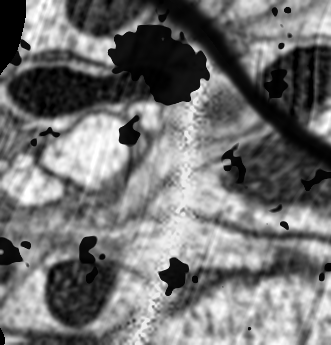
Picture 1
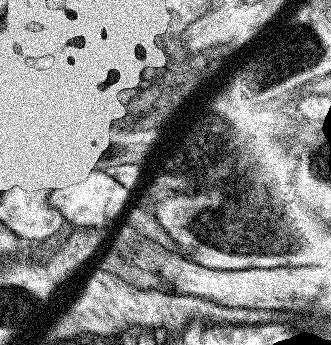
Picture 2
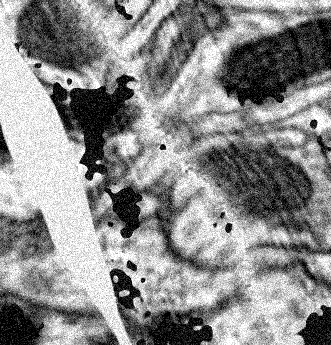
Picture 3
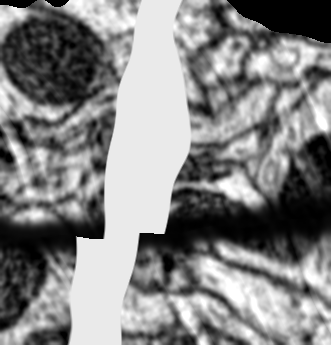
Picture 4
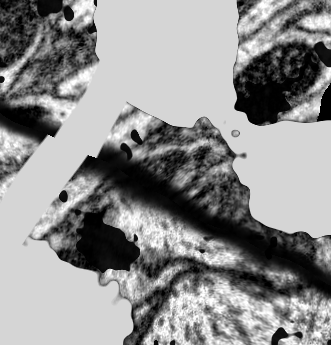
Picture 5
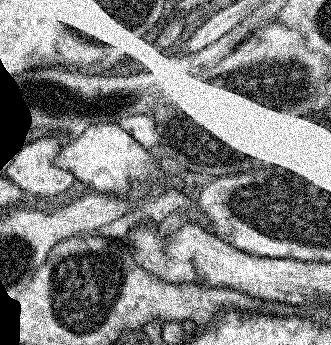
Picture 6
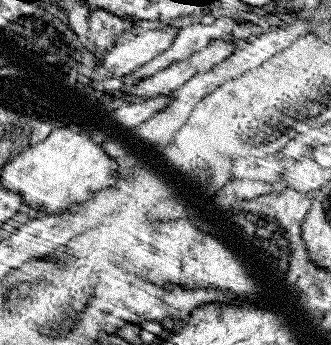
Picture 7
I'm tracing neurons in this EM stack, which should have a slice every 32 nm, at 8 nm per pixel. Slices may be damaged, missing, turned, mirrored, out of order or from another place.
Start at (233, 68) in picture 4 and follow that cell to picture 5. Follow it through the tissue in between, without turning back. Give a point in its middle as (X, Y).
(84, 8)

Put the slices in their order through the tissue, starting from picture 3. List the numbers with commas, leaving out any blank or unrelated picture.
3, 1, 5, 7, 6, 2, 4

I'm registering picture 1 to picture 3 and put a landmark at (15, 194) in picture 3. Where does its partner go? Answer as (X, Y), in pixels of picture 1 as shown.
(83, 158)

